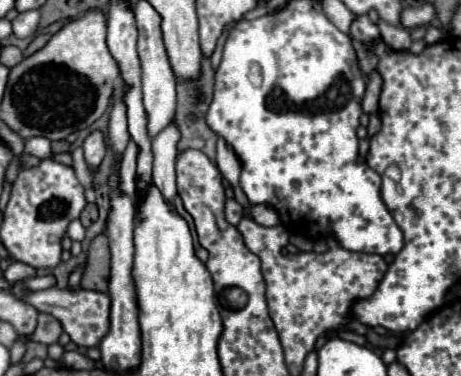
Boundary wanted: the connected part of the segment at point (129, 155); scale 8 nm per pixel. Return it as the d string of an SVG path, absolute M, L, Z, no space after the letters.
M129 142L127 150L123 152L123 160L119 168L119 182L117 182L119 194L125 194L129 198L135 196L135 156L137 156L137 146Z

